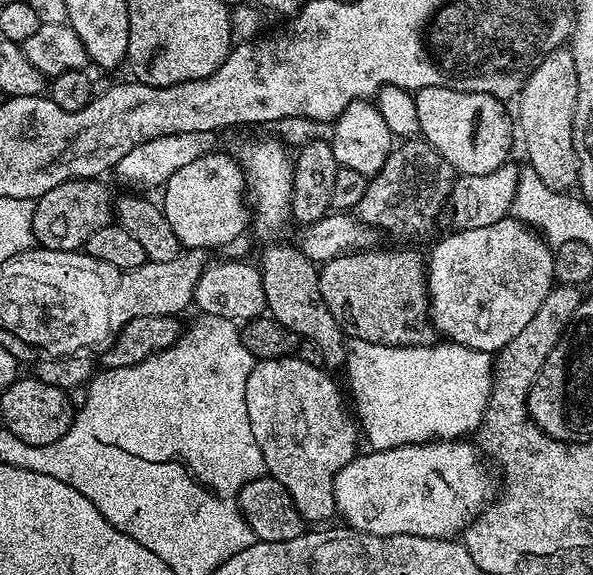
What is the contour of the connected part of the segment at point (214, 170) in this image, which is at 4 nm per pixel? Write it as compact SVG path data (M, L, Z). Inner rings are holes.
M221 149L214 150L208 155L199 157L198 160L185 165L183 169L171 174L171 177L163 184L165 199L163 198L163 210L167 222L179 237L182 248L195 251L205 251L209 247L228 248L231 241L242 238L251 227L251 208L247 202L245 189L245 175L241 171L241 164L232 154L224 155Z

